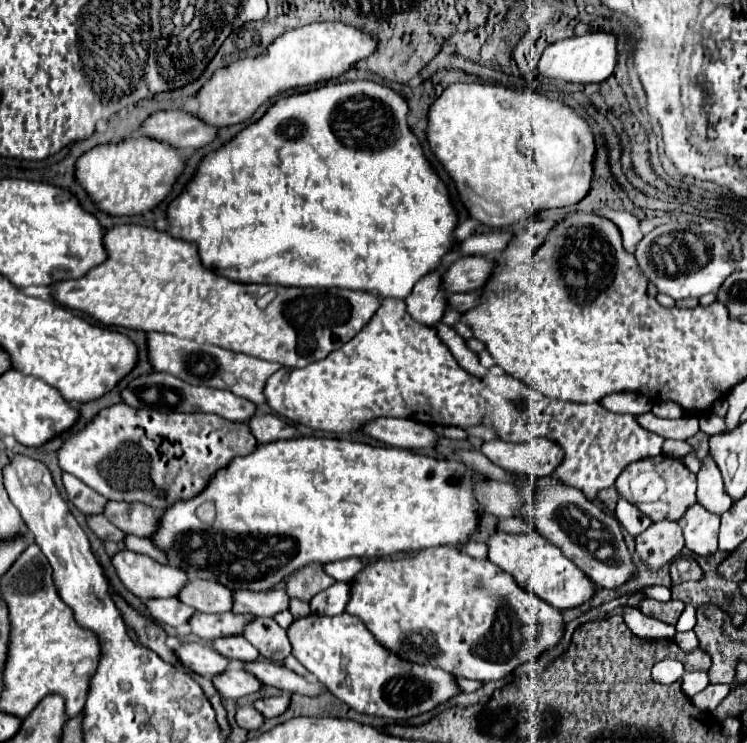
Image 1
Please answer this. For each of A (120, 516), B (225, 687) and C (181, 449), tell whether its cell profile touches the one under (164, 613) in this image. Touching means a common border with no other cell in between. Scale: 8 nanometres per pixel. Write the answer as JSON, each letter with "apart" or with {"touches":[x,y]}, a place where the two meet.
{"A":"apart","B":"apart","C":"apart"}

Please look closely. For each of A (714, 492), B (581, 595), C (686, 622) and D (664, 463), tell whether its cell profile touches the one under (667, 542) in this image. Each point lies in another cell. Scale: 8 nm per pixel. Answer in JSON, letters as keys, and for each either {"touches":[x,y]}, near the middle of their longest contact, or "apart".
{"A":"apart","B":"apart","C":"apart","D":{"touches":[666,520]}}

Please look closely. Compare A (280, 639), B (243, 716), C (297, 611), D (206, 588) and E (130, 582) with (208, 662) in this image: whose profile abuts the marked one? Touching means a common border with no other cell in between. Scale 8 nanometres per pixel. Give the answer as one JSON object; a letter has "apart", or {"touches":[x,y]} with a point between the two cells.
{"A":"apart","B":"apart","C":"apart","D":"apart","E":"apart"}

